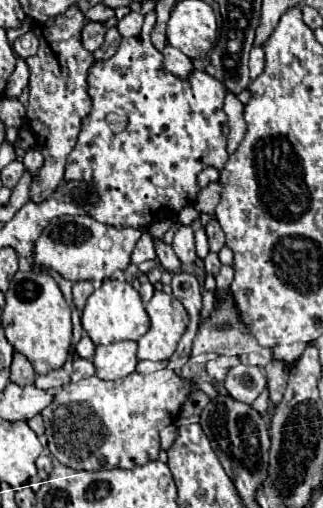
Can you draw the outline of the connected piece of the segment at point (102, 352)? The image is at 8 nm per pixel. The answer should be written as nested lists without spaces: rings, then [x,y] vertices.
[[[119,341],[109,345],[99,345],[93,357],[97,377],[105,381],[127,377],[137,367],[137,343],[135,341]]]

